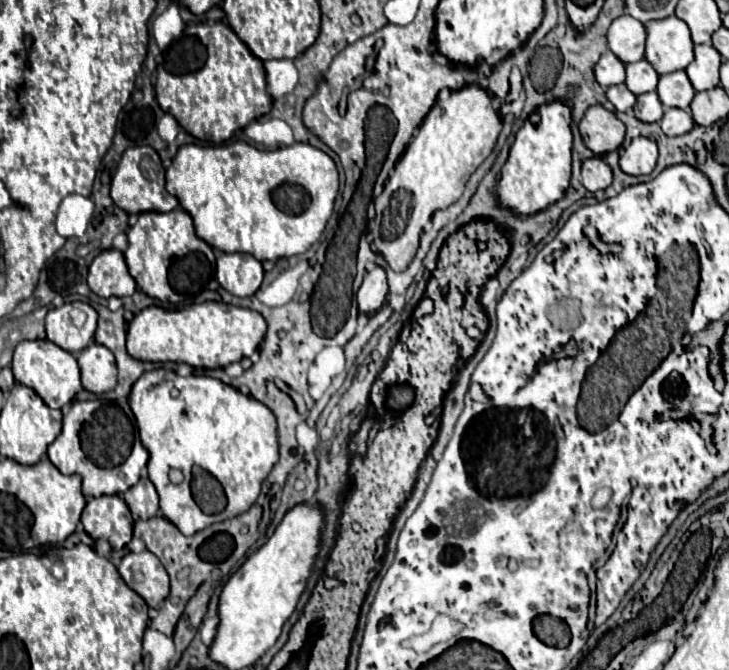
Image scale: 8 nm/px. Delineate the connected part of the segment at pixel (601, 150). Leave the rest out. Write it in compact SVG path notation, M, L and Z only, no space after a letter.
M593 105L585 111L581 123L579 123L579 133L583 137L583 143L595 153L595 155L605 155L615 151L625 137L625 127L623 123L605 107Z

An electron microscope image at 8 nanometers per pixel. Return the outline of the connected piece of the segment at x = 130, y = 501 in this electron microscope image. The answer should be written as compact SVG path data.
M143 473L143 477L139 479L139 483L135 487L131 487L125 495L123 495L125 503L129 505L133 520L151 519L159 512L159 497L153 483L149 481L149 477Z

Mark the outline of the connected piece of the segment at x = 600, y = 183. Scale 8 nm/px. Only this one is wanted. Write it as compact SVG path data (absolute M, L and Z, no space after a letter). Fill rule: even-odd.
M591 157L585 159L581 165L581 183L587 191L595 193L595 191L603 191L611 185L613 175L611 175L611 167L599 159L599 157Z

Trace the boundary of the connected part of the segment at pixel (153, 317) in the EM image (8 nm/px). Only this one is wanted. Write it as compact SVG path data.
M205 301L179 309L165 310L147 307L129 323L126 349L139 361L179 361L191 367L215 369L251 357L267 333L267 323L261 313L245 307L235 307L217 301Z

